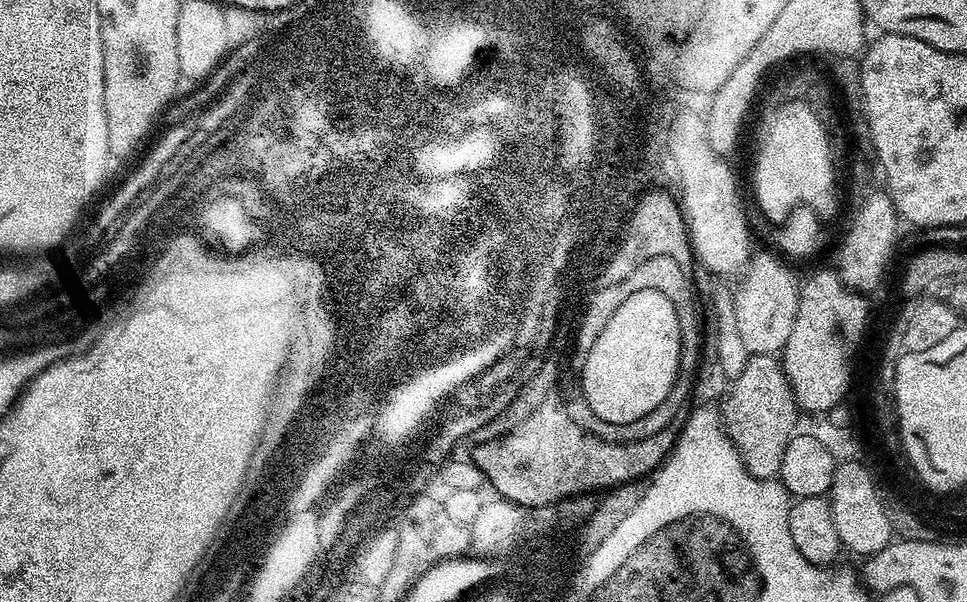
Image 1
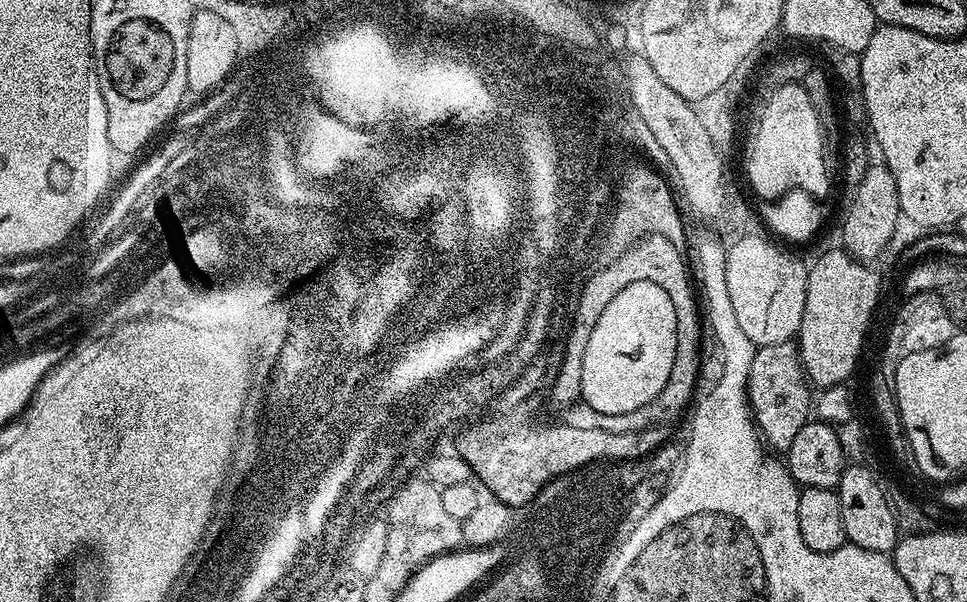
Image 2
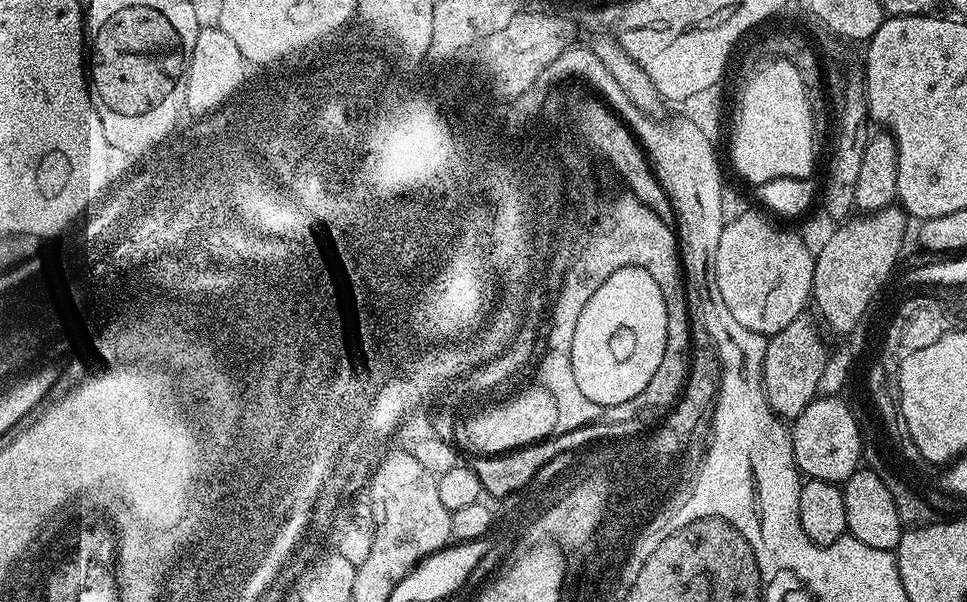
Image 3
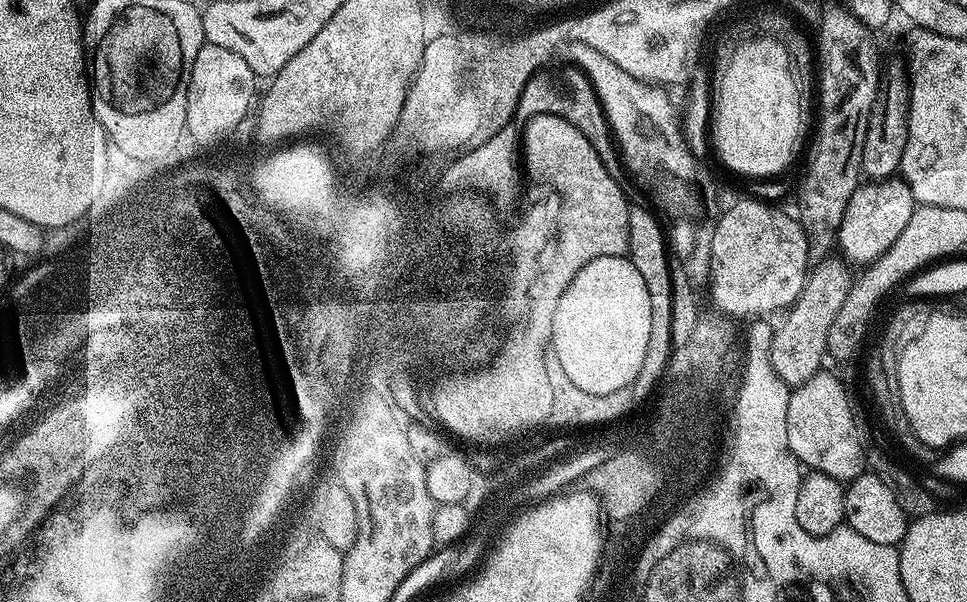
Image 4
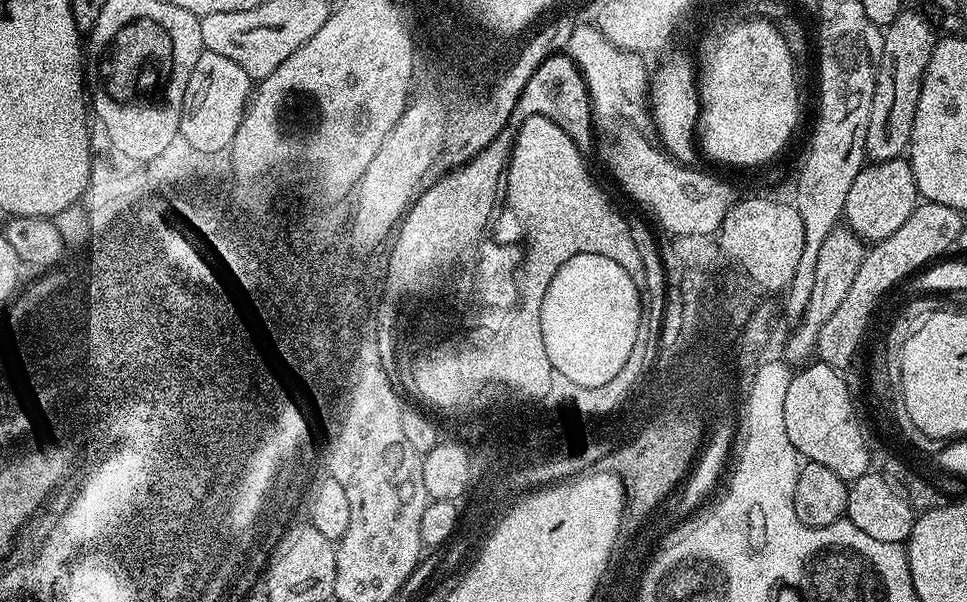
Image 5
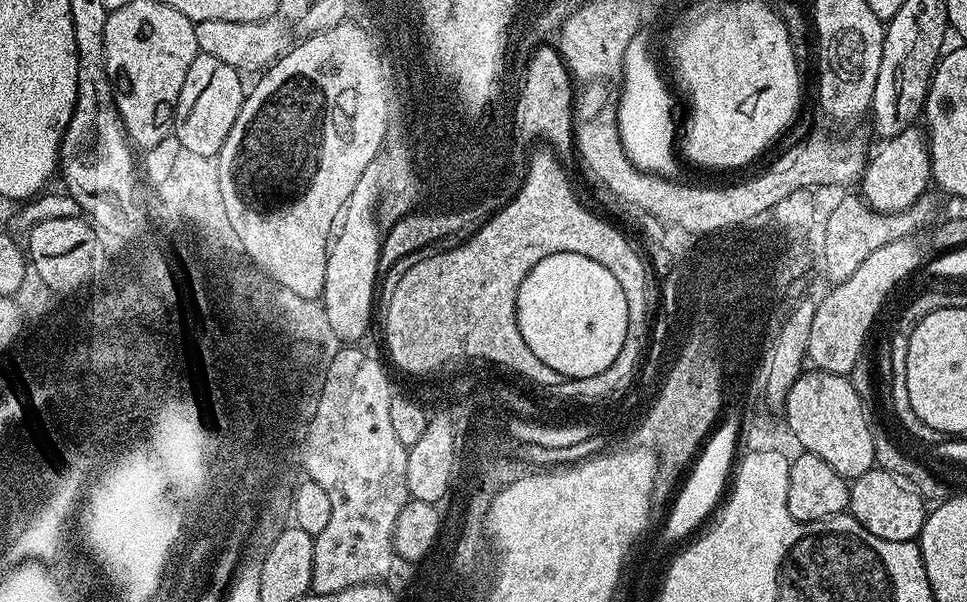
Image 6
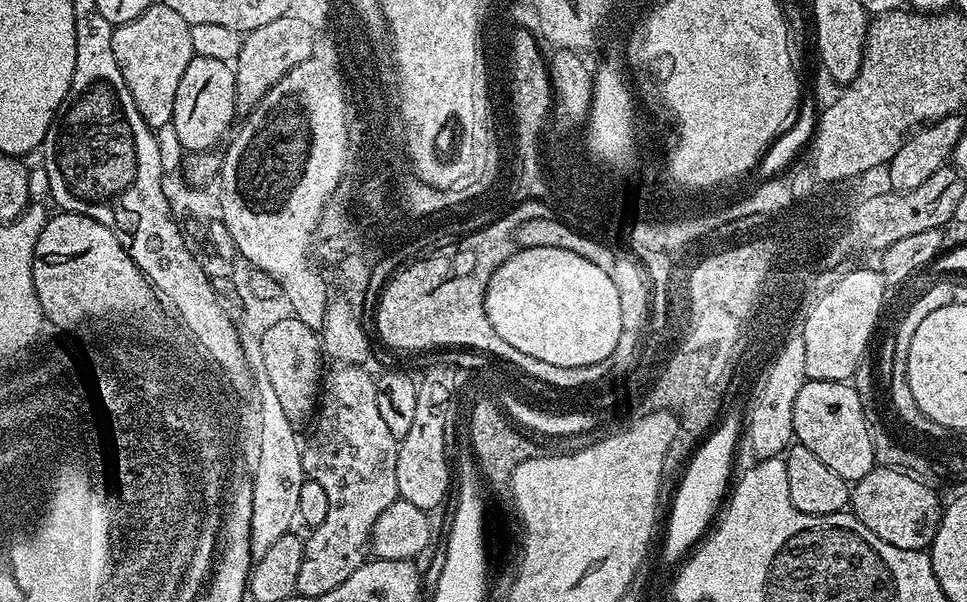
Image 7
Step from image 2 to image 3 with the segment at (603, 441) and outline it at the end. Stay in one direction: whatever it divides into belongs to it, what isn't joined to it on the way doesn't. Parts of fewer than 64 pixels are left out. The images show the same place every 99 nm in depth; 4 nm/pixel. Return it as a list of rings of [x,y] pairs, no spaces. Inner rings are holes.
[[[633,418],[630,420],[616,420],[612,424],[597,422],[587,424],[584,428],[570,430],[560,436],[553,436],[551,439],[538,440],[535,444],[528,444],[524,447],[513,447],[511,452],[504,455],[477,455],[471,461],[472,467],[478,474],[478,482],[485,493],[492,496],[508,496],[511,492],[519,493],[528,487],[531,481],[538,474],[542,467],[549,467],[553,463],[555,456],[560,456],[563,452],[572,452],[575,448],[584,448],[587,444],[592,444],[595,440],[608,440],[611,436],[624,436],[620,438],[635,438],[645,431],[643,419]]]

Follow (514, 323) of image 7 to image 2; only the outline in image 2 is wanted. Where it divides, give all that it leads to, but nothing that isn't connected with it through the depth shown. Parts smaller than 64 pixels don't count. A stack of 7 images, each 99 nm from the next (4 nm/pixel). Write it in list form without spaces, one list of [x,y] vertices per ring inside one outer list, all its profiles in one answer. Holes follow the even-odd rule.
[[[655,280],[630,282],[611,298],[590,333],[585,358],[582,360],[580,395],[583,403],[591,406],[596,416],[630,414],[638,410],[638,406],[646,406],[660,393],[662,386],[666,386],[666,378],[670,378],[670,370],[674,367],[675,349],[676,319],[670,294],[666,294],[666,290],[662,290],[662,286],[658,286]]]

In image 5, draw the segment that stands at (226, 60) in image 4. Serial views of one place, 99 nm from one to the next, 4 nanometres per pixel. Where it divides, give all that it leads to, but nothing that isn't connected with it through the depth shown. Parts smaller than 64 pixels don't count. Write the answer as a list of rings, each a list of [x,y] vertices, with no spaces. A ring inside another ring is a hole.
[[[205,51],[194,65],[194,74],[190,74],[190,86],[186,86],[180,136],[198,149],[218,149],[222,144],[229,144],[242,122],[253,91],[253,80],[238,62]]]

